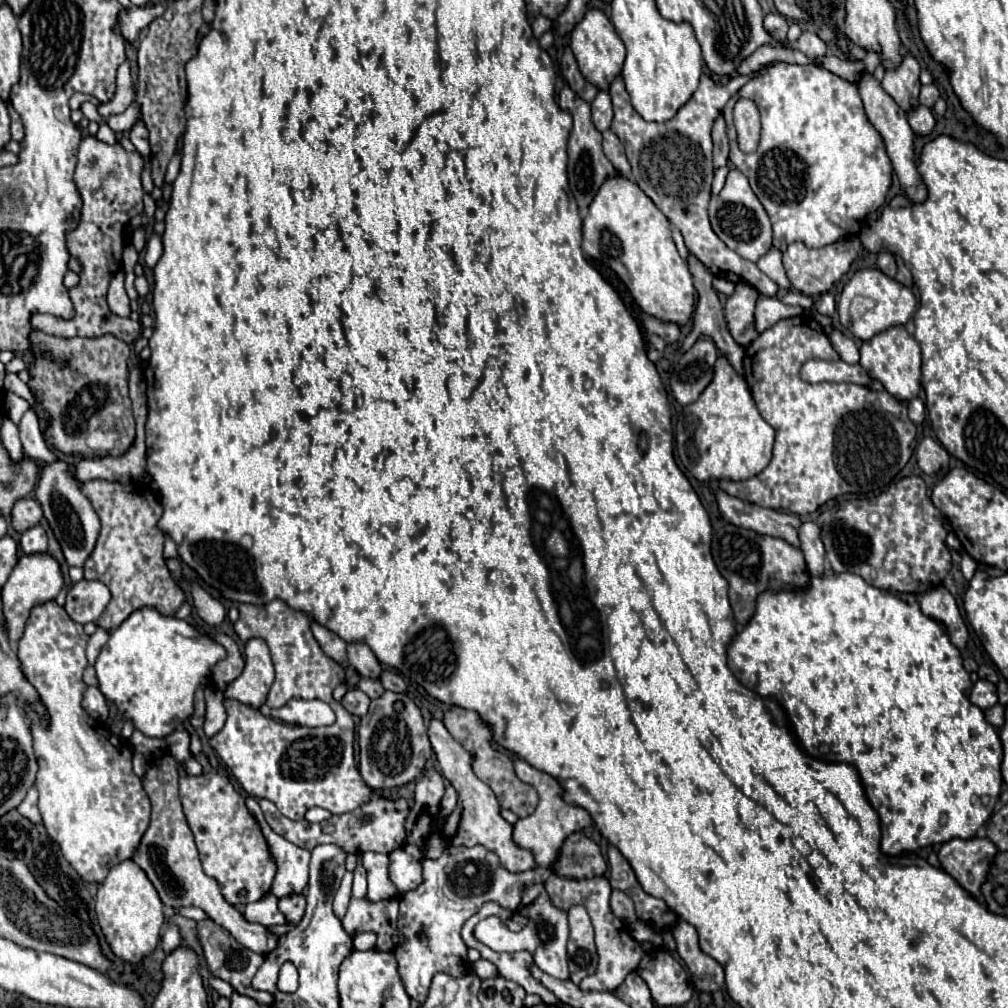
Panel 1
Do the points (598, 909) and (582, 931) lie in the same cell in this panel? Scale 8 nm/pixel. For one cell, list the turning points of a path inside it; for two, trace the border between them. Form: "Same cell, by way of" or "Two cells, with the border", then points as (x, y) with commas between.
Two cells, with the border (567, 914), (569, 909), (575, 905), (581, 905), (581, 907), (587, 910), (594, 929), (594, 938), (596, 938), (597, 953), (599, 954), (597, 968)

